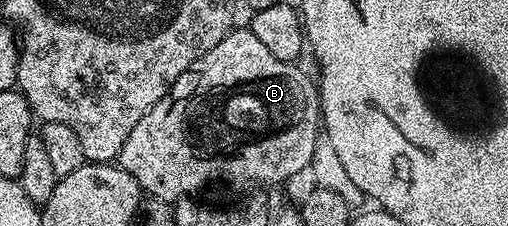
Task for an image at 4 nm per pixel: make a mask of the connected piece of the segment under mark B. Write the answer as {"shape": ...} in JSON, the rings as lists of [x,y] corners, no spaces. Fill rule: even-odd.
{"shape":[[[248,27],[230,30],[212,51],[208,51],[132,127],[132,135],[124,139],[116,164],[128,171],[153,200],[177,203],[189,198],[209,181],[255,181],[258,185],[278,185],[297,173],[305,174],[312,163],[316,143],[322,129],[322,98],[318,86],[297,64],[276,59],[252,35]]]}

